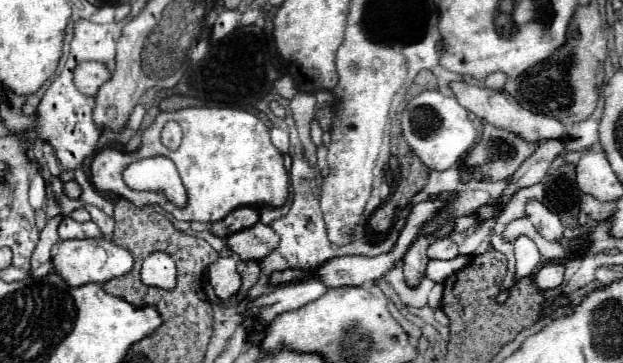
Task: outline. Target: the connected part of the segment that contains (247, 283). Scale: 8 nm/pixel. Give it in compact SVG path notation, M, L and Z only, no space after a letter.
M242 262L238 266L238 272L242 276L242 288L240 288L240 298L242 298L242 296L246 296L248 288L258 280L260 268L258 268L258 262Z

